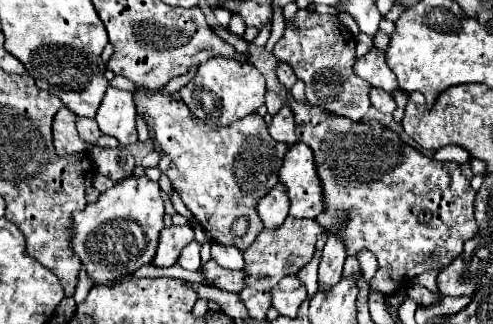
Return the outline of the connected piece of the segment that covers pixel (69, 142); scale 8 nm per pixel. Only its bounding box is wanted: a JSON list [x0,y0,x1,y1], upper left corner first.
[53,107,91,155]

